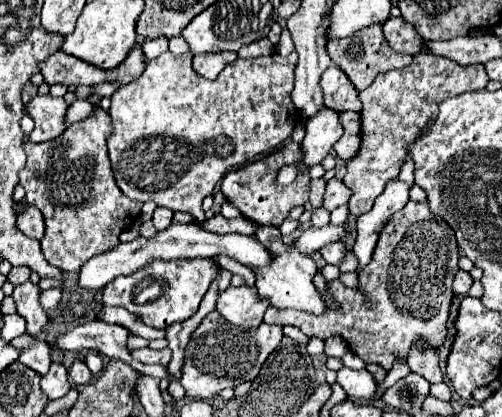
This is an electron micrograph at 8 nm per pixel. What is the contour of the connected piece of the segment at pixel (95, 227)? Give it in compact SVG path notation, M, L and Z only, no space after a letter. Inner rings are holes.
M95 106L93 114L87 116L85 120L79 120L71 124L61 136L49 142L25 142L25 152L27 152L27 164L19 172L21 186L25 188L25 200L33 206L37 206L43 212L45 218L45 236L41 238L41 252L45 260L63 270L63 272L77 272L81 264L101 252L109 252L119 244L119 234L127 230L135 218L141 212L141 202L127 198L121 194L121 190L115 184L113 172L111 172L111 162L107 156L107 138L111 136L111 116L107 110L101 106ZM35 172L41 176L35 178Z

